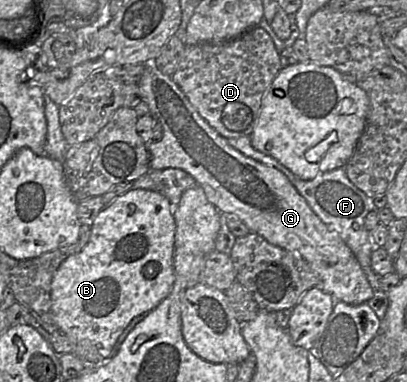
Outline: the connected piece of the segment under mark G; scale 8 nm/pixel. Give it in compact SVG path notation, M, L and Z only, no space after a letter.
M154 62L145 63L145 65L144 73L137 84L140 87L142 101L148 104L150 114L161 124L163 129L161 140L151 141L147 144L151 170L179 168L186 171L203 188L208 201L220 213L236 215L250 232L257 233L274 246L302 257L320 276L320 283L316 287L331 294L335 300L347 304L367 303L373 297L373 291L356 257L340 236L330 230L312 211L289 179L278 169L247 157L233 148L227 139L212 128L198 113L173 81L172 76L159 71Z

